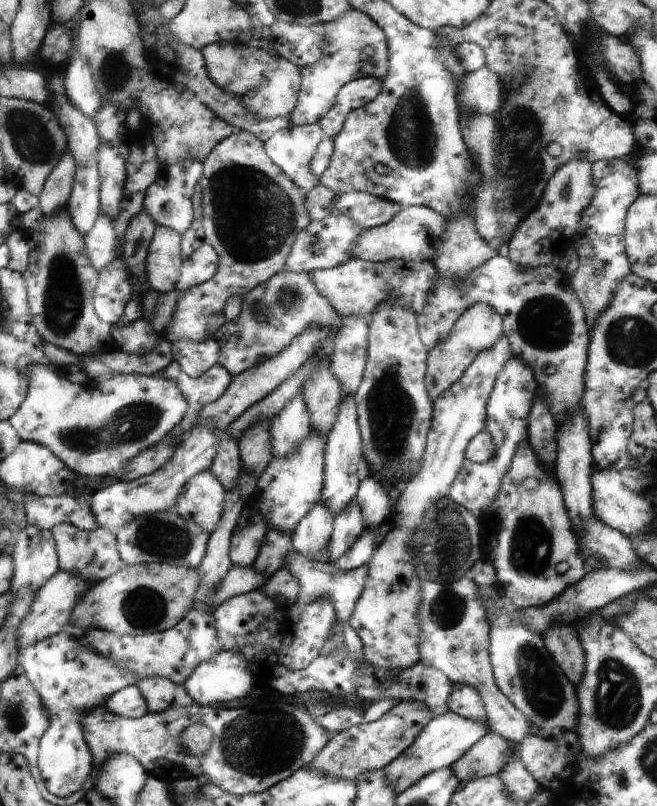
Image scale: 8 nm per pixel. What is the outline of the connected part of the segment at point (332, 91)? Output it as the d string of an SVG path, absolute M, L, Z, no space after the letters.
M352 9L336 22L324 24L326 46L322 48L322 58L310 66L310 74L306 74L304 90L300 90L300 110L292 114L294 124L312 124L320 116L324 116L334 98L339 96L340 89L349 82L364 77L383 79L388 74L388 44L387 36L382 28L360 10Z

